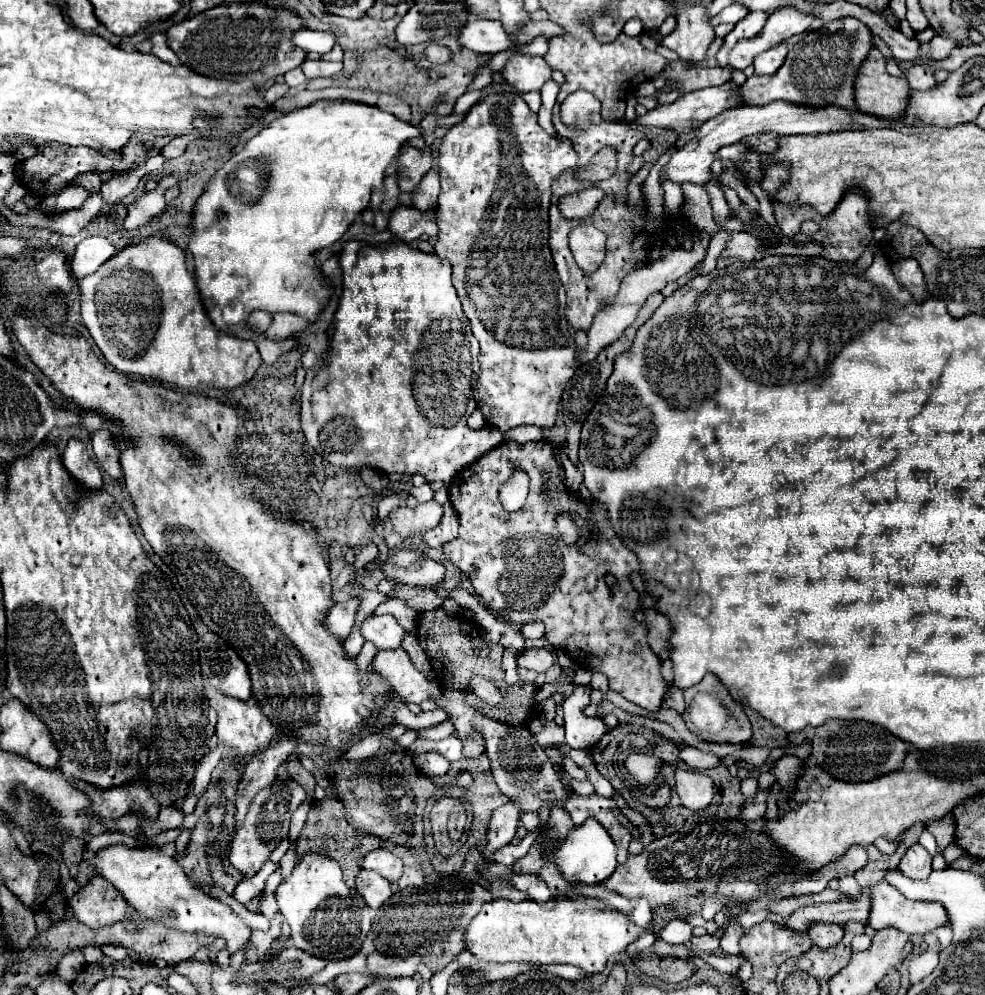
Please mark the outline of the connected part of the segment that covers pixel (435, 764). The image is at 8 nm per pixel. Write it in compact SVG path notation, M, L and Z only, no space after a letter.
M425 752L415 756L415 766L425 774L425 776L443 776L449 770L449 760L441 756L439 752Z

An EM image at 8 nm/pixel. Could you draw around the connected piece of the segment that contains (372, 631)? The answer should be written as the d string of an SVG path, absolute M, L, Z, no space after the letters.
M371 614L365 618L361 626L361 634L365 640L373 642L379 650L385 650L385 648L399 648L405 630L391 614L383 614L383 616Z

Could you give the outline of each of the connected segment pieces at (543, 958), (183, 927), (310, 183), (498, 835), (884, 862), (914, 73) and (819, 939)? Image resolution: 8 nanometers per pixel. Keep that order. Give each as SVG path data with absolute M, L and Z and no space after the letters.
M557 896L553 908L545 908L537 902L509 902L493 900L483 904L481 912L473 918L465 930L465 948L485 962L525 962L525 964L571 964L585 974L599 974L605 970L611 954L623 952L631 942L639 938L643 928L623 918L615 910L589 910L581 906L581 898Z
M113 844L89 856L87 864L93 866L101 878L113 884L139 916L147 920L157 918L165 926L181 932L205 932L221 936L225 938L225 948L229 956L235 956L237 952L247 952L251 926L247 926L227 904L213 896L207 896L197 884L191 884L179 862L173 856L165 854L159 846L127 848L123 844Z
M321 100L275 118L233 154L225 166L215 172L205 192L195 202L193 234L187 242L187 248L195 258L197 288L211 322L231 336L251 338L267 366L283 352L295 348L295 336L271 340L265 334L247 328L249 314L253 310L265 310L269 314L295 312L309 322L319 318L331 298L331 282L319 272L313 254L335 244L347 232L357 214L369 206L371 194L375 190L381 192L385 168L393 164L399 148L419 134L419 128L401 122L379 108L357 102Z
M507 802L505 806L499 806L489 822L489 832L487 832L487 846L483 850L483 856L487 862L495 860L495 852L509 844L515 834L517 834L517 824L519 824L519 806L515 802Z
M873 844L867 846L867 852L869 852L869 862L865 868L861 868L859 872L855 872L855 878L861 886L861 890L867 890L871 884L883 880L885 876L885 870L894 870L899 866L899 860L903 858L905 854L905 846L899 844L899 850L893 854L893 856L887 856L887 854L881 854Z
M927 56L919 58L915 62L915 66L911 70L907 70L907 82L909 82L909 88L913 88L913 90L931 90L937 84L933 70L923 66L925 60L929 60L929 58Z
M811 924L807 928L807 934L811 936L813 944L819 948L833 948L843 938L843 926L839 924Z

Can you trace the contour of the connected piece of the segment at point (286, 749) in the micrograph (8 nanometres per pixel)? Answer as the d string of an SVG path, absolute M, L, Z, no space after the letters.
M283 736L273 746L249 758L243 778L239 782L239 788L237 788L237 822L239 824L243 822L253 796L261 788L267 788L275 782L277 768L289 758L289 754L295 752L295 748L297 748L297 740Z

